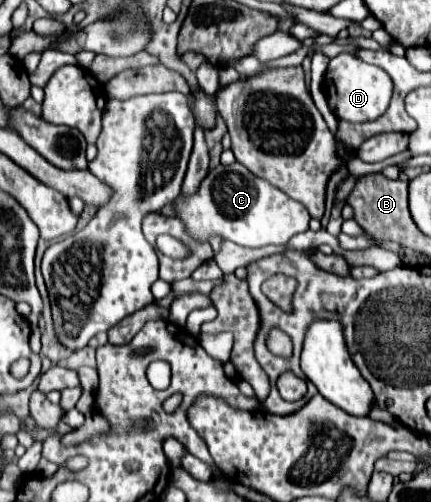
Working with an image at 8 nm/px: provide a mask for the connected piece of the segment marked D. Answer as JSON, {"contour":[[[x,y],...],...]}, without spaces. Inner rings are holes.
{"contour":[[[351,51],[351,53],[339,53],[335,59],[329,61],[325,81],[323,81],[323,93],[327,97],[331,111],[339,119],[363,123],[363,121],[377,119],[379,113],[387,109],[393,93],[393,83],[381,67],[361,61],[357,53]]]}

